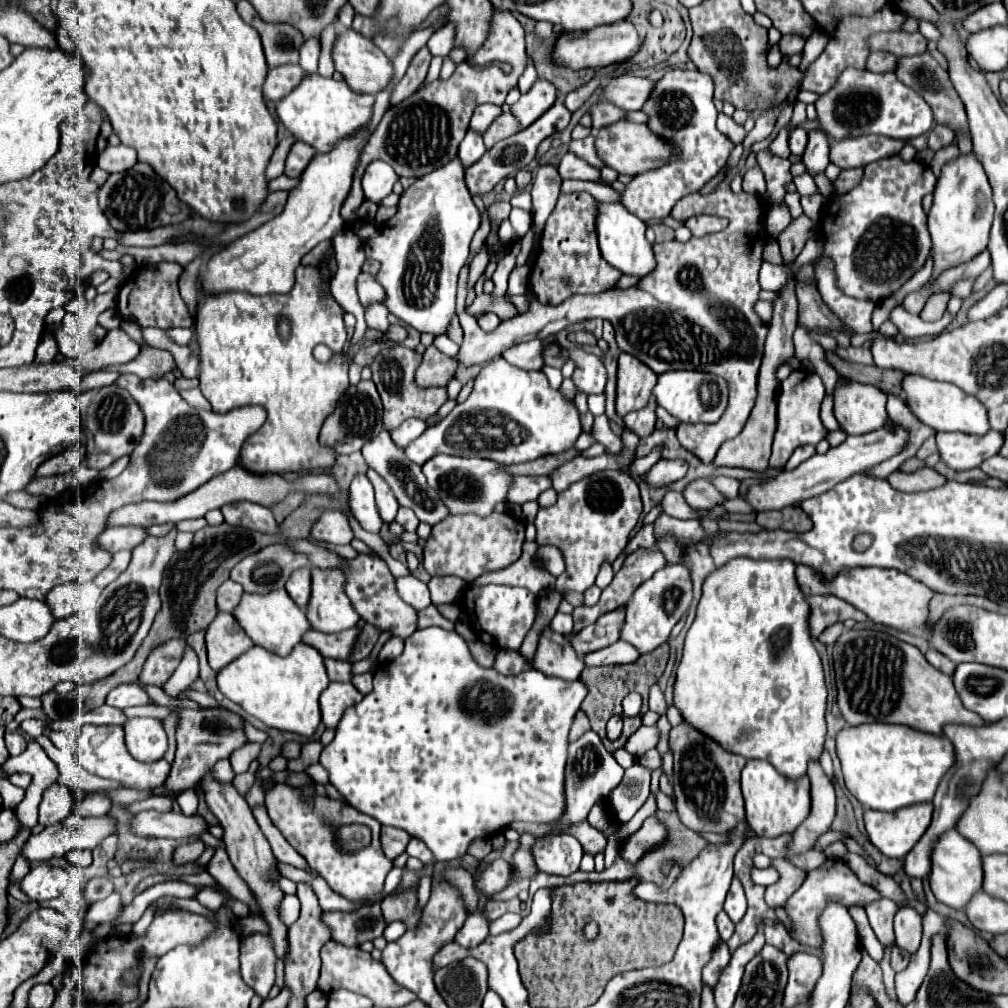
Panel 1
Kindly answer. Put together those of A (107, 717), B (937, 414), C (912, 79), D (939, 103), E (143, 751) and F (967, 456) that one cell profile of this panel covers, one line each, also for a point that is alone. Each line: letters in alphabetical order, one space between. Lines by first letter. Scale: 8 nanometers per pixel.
A
B
C D
E
F

